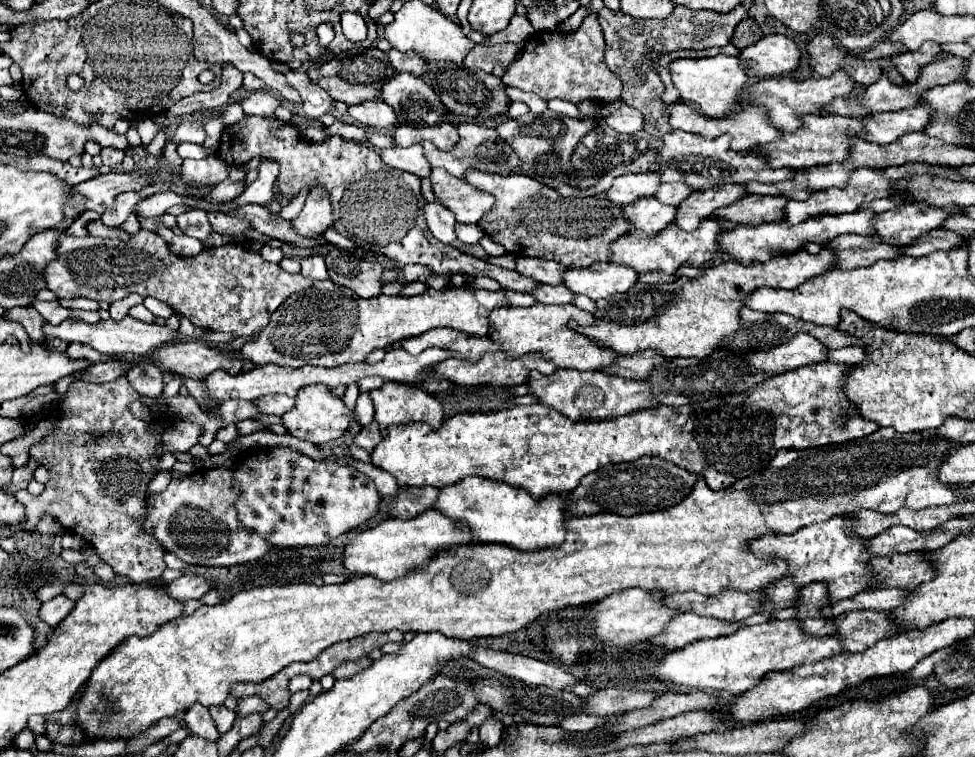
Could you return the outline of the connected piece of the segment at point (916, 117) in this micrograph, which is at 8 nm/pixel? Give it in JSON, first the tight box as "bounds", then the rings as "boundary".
{"bounds":[864,106,932,144],"boundary":[[[916,106],[906,108],[904,112],[884,112],[884,114],[870,114],[864,116],[864,138],[868,142],[888,144],[898,140],[908,132],[924,130],[930,120],[932,108],[930,106]]]}

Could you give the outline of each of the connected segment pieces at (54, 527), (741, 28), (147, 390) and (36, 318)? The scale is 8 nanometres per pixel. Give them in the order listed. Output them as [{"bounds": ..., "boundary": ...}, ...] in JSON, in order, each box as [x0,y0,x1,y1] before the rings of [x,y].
[{"bounds":[36,515,63,536],"boundary":[[[45,515],[41,518],[36,530],[42,534],[51,534],[54,536],[63,533],[61,524],[49,515]]]},{"bounds":[732,18,764,50],"boundary":[[[744,18],[744,20],[736,26],[736,30],[734,30],[732,44],[734,44],[738,50],[744,50],[746,46],[758,42],[762,36],[764,36],[764,34],[762,34],[760,26],[758,26],[752,18]]]},{"bounds":[126,364,164,398],"boundary":[[[140,364],[136,368],[130,368],[126,372],[126,378],[140,396],[148,396],[148,398],[162,396],[162,390],[164,390],[162,378],[164,378],[164,374],[162,374],[162,370],[158,366]]]},{"bounds":[4,308,46,342],"boundary":[[[12,308],[12,310],[6,310],[4,318],[12,320],[12,322],[20,322],[32,340],[38,340],[38,342],[46,340],[44,332],[42,332],[44,318],[36,312],[36,308]]]}]

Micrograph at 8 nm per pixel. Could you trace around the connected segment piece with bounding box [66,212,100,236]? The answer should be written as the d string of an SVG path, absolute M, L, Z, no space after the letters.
M84 212L84 214L66 230L66 234L72 234L72 236L86 236L86 234L88 234L88 232L86 232L86 224L92 222L92 220L96 220L96 218L100 218L96 212Z

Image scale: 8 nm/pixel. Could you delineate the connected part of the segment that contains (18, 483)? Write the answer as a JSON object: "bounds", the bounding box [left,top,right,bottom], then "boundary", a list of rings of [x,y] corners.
{"bounds":[2,460,38,494],"boundary":[[[30,460],[30,464],[26,468],[16,468],[14,474],[12,474],[12,480],[8,484],[8,488],[2,488],[2,490],[8,492],[8,494],[24,490],[30,484],[30,480],[34,478],[34,470],[36,468],[38,468],[38,462],[34,462],[34,460]]]}

